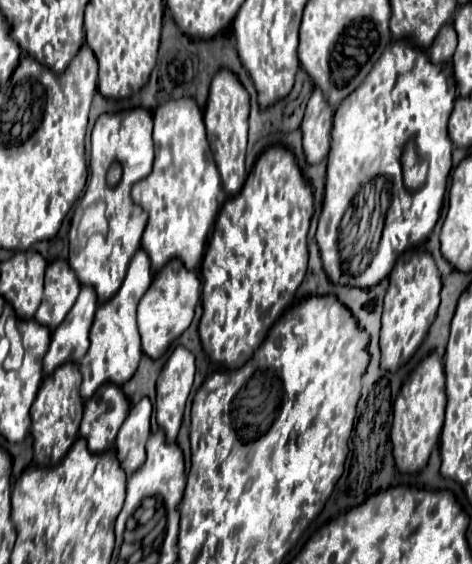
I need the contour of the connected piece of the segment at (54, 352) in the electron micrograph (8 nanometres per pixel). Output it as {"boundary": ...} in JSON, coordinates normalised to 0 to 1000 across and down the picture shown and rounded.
{"boundary":[[[174,509],[165,537],[148,548],[148,559],[114,583],[110,605],[93,637],[93,665],[106,665],[123,647],[140,640],[169,640],[186,622],[186,590],[203,551],[203,523],[195,509]]]}

